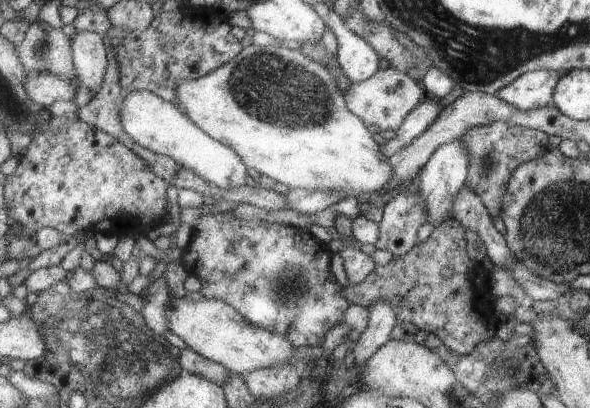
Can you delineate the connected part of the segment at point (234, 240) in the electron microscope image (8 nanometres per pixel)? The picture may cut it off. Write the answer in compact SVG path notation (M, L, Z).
M229 212L204 215L192 228L190 242L182 251L180 263L202 283L204 298L225 301L234 306L249 323L282 333L294 345L321 346L331 329L341 323L350 299L332 273L332 253L305 228L262 220L236 219Z

